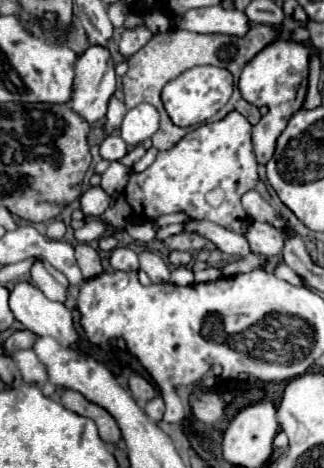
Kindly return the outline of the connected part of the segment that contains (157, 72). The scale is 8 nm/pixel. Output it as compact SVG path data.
M253 24L247 32L247 36L223 36L223 34L195 34L195 32L187 32L187 30L179 30L173 28L169 32L159 32L153 34L153 38L139 50L135 52L135 56L129 58L129 72L123 76L123 92L125 92L125 106L137 106L141 102L147 102L151 106L157 108L159 116L161 116L161 126L159 132L155 132L153 146L159 150L167 150L173 144L177 144L183 136L185 136L185 128L179 128L171 122L171 118L167 116L163 102L161 102L161 88L175 76L179 76L181 72L185 72L187 68L193 66L201 66L201 64L213 64L213 66L221 66L227 68L235 80L239 78L243 66L263 48L267 46L271 40L275 38L275 32L271 26L265 24Z

